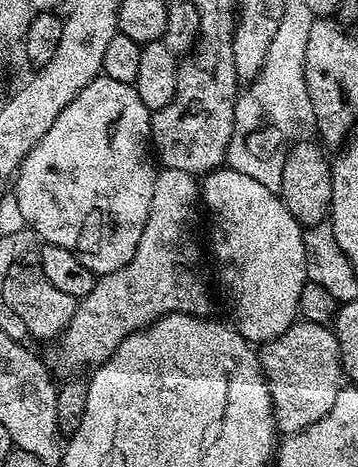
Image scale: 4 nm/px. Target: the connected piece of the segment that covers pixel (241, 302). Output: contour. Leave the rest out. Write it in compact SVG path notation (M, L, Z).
M228 166L215 168L205 173L200 180L200 200L204 212L210 215L210 248L218 263L218 276L226 287L228 295L234 299L234 320L238 332L255 346L283 333L299 319L298 303L300 290L306 285L304 228L287 210L281 195L275 189L240 174Z

